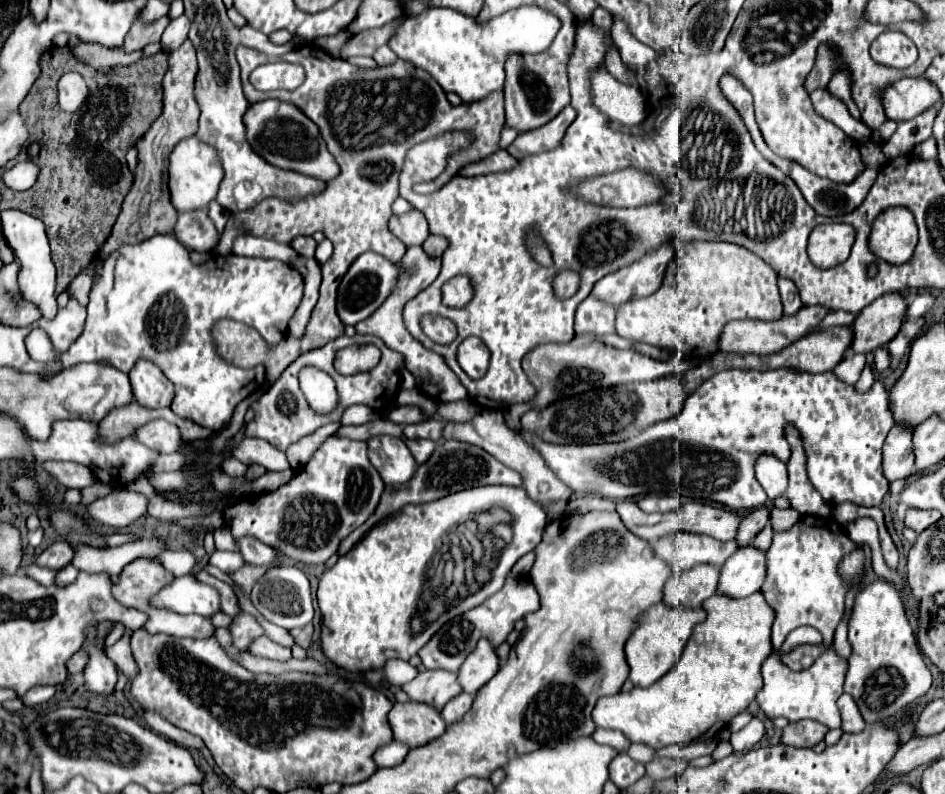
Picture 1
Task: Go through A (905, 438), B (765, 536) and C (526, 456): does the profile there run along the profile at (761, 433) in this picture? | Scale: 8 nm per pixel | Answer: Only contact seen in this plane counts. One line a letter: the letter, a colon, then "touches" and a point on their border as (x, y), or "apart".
A: touches (882, 455)
B: apart
C: touches (543, 461)

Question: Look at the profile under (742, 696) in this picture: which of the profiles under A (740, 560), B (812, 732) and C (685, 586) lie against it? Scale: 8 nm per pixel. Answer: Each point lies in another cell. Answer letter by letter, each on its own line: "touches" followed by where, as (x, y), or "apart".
A: touches (737, 597)
B: apart
C: touches (707, 599)

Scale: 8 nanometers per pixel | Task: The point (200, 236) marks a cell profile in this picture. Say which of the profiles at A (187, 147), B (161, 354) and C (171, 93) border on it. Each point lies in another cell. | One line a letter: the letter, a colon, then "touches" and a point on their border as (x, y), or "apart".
A: touches (192, 209)
B: touches (175, 238)
C: touches (174, 223)

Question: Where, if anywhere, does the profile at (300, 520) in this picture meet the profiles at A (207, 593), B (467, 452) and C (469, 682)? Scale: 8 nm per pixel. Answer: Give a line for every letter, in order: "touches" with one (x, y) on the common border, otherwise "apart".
A: apart
B: touches (363, 522)
C: apart

